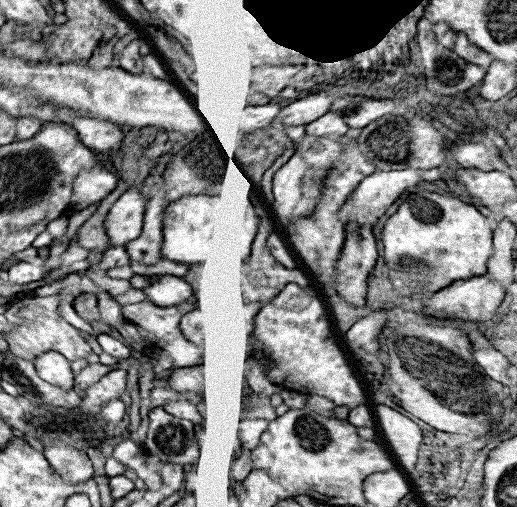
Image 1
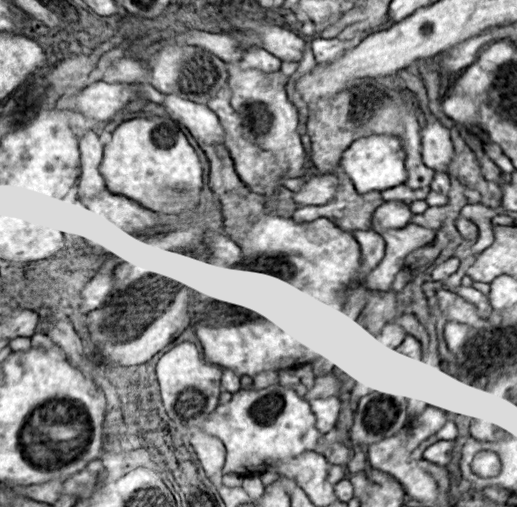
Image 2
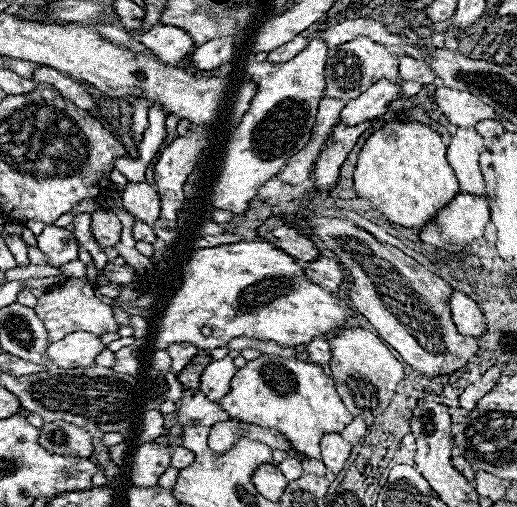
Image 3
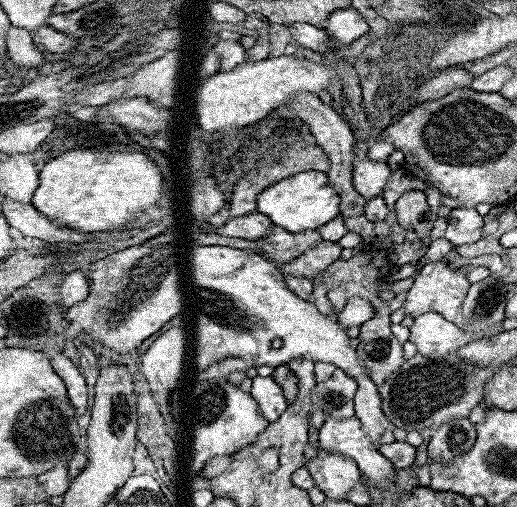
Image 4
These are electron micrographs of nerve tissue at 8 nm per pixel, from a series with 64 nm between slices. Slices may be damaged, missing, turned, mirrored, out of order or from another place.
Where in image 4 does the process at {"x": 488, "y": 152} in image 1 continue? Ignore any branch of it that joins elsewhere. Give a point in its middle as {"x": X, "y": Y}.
{"x": 103, "y": 93}

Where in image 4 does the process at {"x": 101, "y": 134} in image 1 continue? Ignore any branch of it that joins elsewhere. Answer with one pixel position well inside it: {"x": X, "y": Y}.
{"x": 437, "y": 89}

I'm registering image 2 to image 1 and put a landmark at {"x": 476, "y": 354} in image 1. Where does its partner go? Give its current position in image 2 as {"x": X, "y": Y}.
{"x": 108, "y": 285}

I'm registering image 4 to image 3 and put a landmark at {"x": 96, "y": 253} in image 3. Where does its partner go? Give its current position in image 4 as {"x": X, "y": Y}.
{"x": 420, "y": 233}

